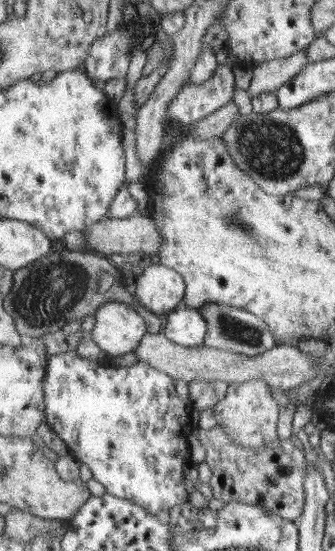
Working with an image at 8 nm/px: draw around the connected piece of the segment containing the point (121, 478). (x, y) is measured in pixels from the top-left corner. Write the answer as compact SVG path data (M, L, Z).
M69 351L49 357L43 391L46 393L46 422L61 436L61 439L67 442L72 455L89 467L94 479L97 479L106 488L107 493L129 499L131 502L147 508L147 512L158 516L165 516L173 507L185 505L189 501L189 493L187 493L187 485L185 485L185 471L192 464L189 437L191 437L191 431L195 428L196 412L177 393L177 387L175 387L175 381L171 375L153 368L149 363L140 361L130 367L104 367L101 359L85 358L78 351Z

